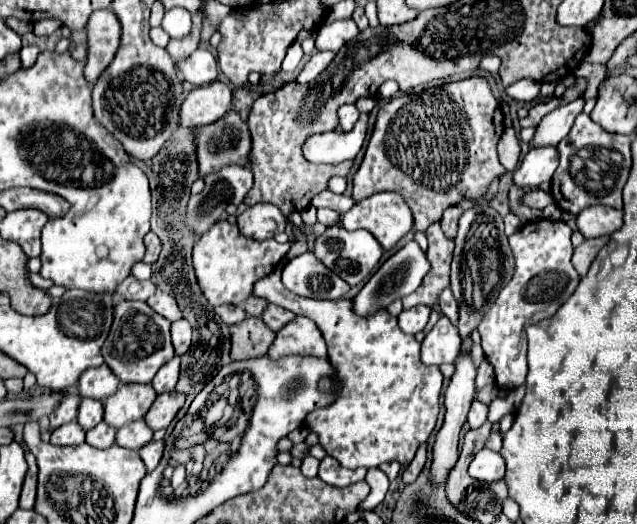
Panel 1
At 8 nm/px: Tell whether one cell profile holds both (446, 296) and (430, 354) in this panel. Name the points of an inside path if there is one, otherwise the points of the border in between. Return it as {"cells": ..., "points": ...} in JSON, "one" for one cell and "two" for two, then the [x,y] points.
{"cells":"two","points":[[442,315],[446,315],[451,320],[451,323],[456,324]]}

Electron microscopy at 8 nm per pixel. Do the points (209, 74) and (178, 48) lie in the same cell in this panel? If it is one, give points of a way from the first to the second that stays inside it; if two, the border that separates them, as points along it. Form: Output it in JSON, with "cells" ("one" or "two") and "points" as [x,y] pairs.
{"cells":"two","points":[[175,63],[179,62],[180,60],[186,59],[187,57],[189,57],[189,55],[191,55],[191,53],[194,53],[198,48],[202,46]]}

